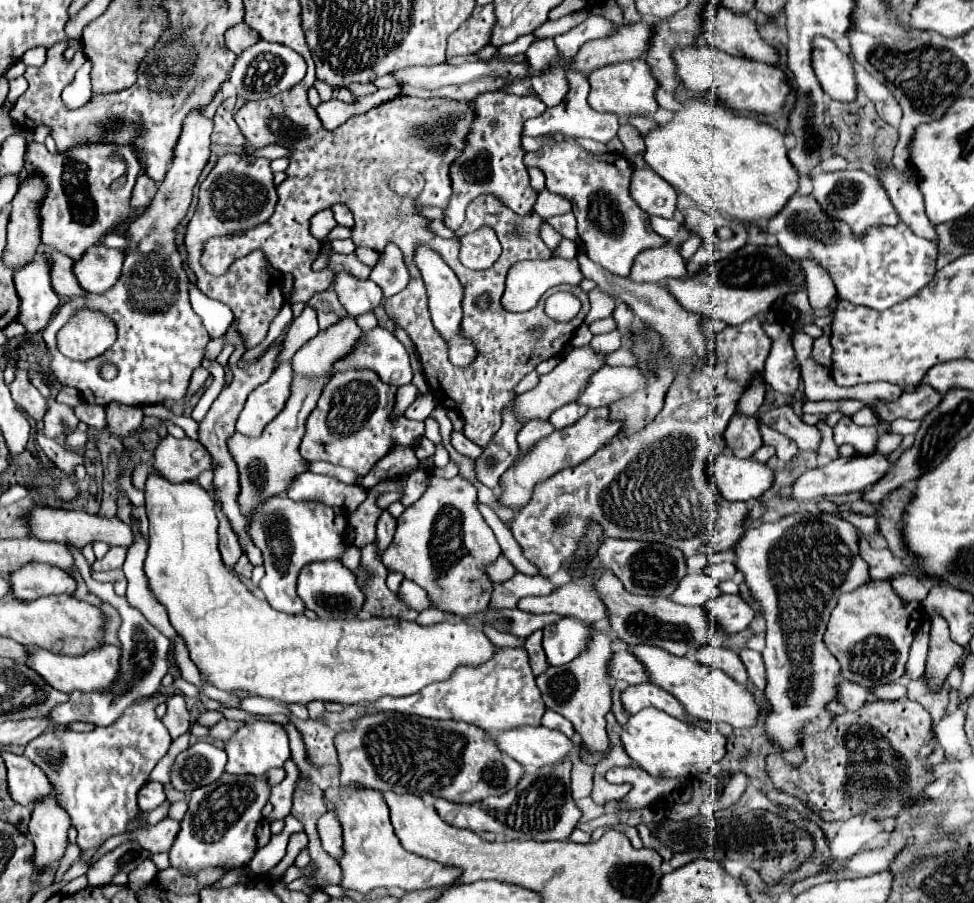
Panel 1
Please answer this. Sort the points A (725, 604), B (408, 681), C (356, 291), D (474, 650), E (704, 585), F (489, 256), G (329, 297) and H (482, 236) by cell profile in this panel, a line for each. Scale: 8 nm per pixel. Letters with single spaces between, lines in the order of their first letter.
A
B D
C
E
F H
G

